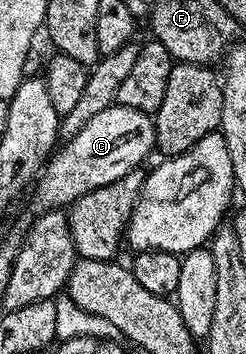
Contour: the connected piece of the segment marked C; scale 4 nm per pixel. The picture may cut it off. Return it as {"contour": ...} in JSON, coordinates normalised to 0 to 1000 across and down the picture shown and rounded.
{"contour":[[[508,297],[431,302],[317,381],[272,390],[191,446],[130,545],[134,605],[256,593],[398,528],[431,528],[496,494],[557,486],[634,421],[634,345],[577,314]]]}

